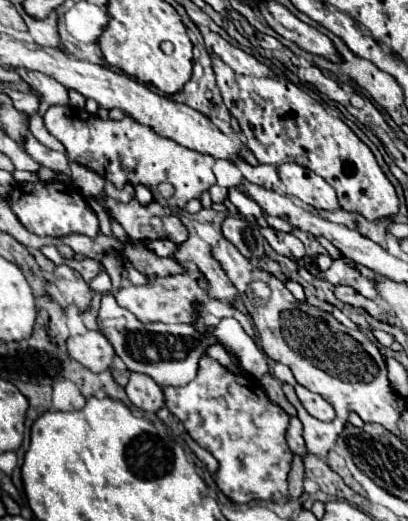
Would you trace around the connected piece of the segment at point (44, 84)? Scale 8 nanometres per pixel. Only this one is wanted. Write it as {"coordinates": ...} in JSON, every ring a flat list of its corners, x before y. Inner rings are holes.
{"coordinates":[[16,69,18,75,34,89,42,95,42,101,50,107,50,105,64,105,70,103,68,99,68,89,64,89,56,79,38,73,38,71,26,71,26,69]]}

